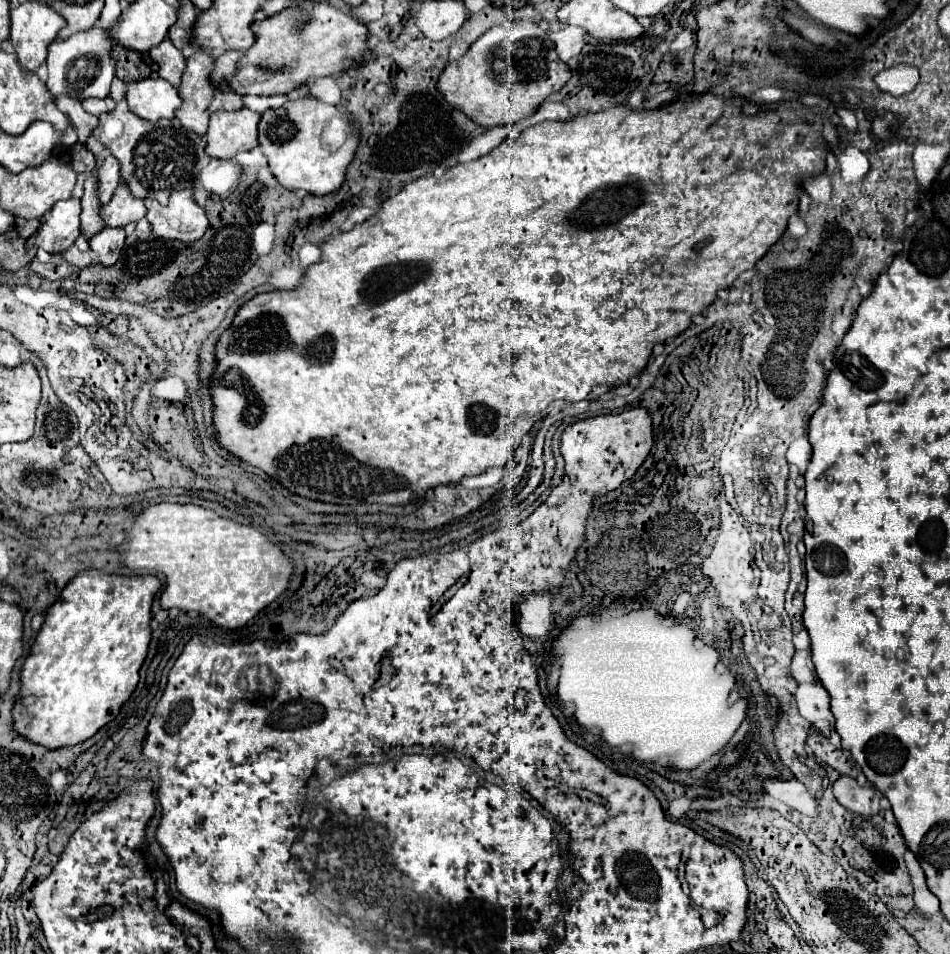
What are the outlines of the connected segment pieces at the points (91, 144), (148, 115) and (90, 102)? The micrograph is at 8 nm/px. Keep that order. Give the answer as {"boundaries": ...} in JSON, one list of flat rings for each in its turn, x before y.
{"boundaries":[[[91,135,89,139,87,139,87,143,85,143,85,147,95,155,95,159,97,159,97,165,99,165,99,161,101,161,101,157,105,155,105,145,101,145,101,141,95,137,95,135]],[[143,79,127,83,127,103,131,113,151,123,159,119,173,119,175,111,181,107,183,99,179,97,177,89,171,87,163,79]],[[87,97,83,99,83,109,95,117,99,117,101,113,109,111,111,107,115,107,115,101,111,97,103,97,103,99,95,99,95,97]]]}

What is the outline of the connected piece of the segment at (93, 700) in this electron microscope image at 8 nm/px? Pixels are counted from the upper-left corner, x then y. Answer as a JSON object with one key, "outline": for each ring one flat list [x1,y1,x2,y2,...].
{"outline":[[85,569,73,577,59,599,47,609,45,623,23,665,21,699,13,709,15,729,43,747,59,749,93,737,103,725,115,719,139,683,139,669,151,643,151,605,159,589,161,581,153,575,129,577]]}

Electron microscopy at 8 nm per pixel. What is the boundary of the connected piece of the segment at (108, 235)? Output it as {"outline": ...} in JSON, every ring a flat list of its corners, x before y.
{"outline":[[105,227,99,237,91,237,89,247,99,255,101,265,113,265,119,259,119,253,125,245,125,229]]}

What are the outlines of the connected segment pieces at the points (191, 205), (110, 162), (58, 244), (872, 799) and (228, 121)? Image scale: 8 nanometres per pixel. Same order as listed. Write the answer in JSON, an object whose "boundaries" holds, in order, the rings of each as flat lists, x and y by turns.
{"boundaries":[[[191,189,173,191,165,207,157,201,151,201,147,205,147,221,157,237,179,239,183,243,201,239,209,225,205,209,195,203]],[[107,153,99,165,99,171,97,171,97,179,99,179,99,189,101,189,101,201,103,203,109,203,111,197,115,195,117,187,119,187,119,181,121,181,121,175,119,175,119,161]],[[79,199,57,201,43,217,37,233,27,239,27,247,41,247,49,253,67,251,81,233]],[[843,775,833,783,833,793,845,809,857,815,867,817,867,815,879,813,879,795,877,795,877,789,871,785,861,787,855,779]],[[243,107,241,111,217,111,211,115,205,153,215,159,231,159,241,151,255,149,261,115]]]}

